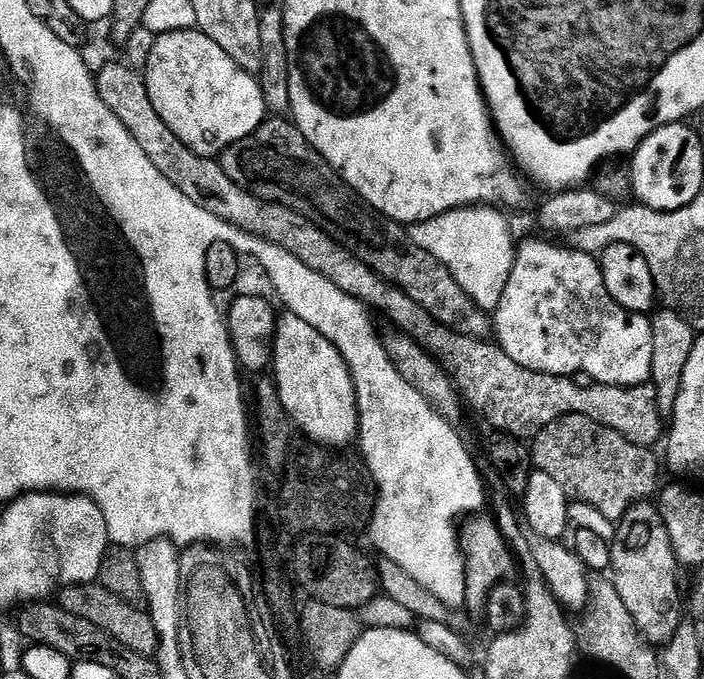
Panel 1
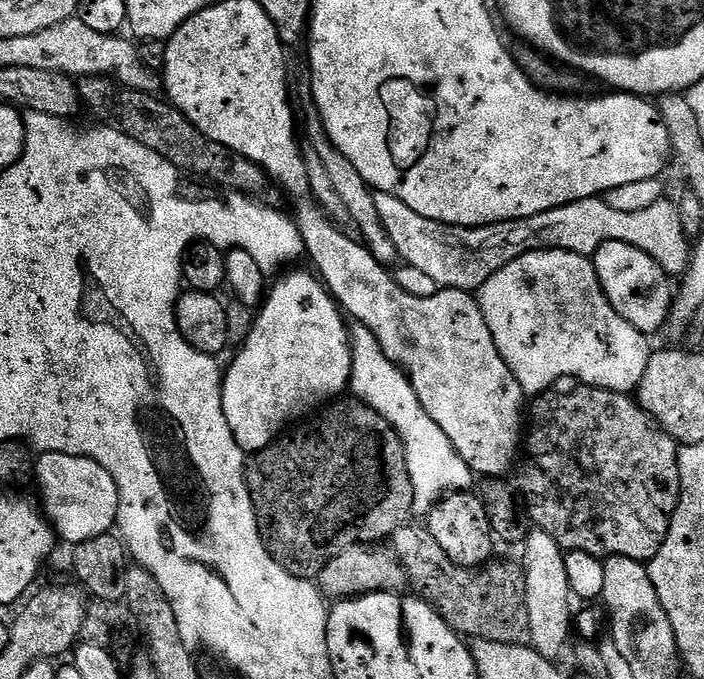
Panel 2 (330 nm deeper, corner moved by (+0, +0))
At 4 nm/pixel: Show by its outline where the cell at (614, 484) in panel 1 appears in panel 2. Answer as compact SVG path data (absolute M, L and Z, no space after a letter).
M576 386L573 392L549 390L533 399L530 404L530 427L526 432L526 452L524 469L520 472L518 483L524 500L528 503L528 519L539 531L548 532L568 552L585 552L601 558L625 556L641 562L651 562L662 550L672 525L672 515L680 504L680 448L674 437L652 417L639 399L627 392L611 392L605 388Z

